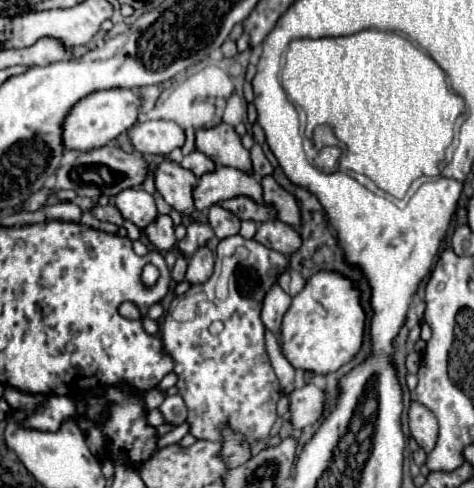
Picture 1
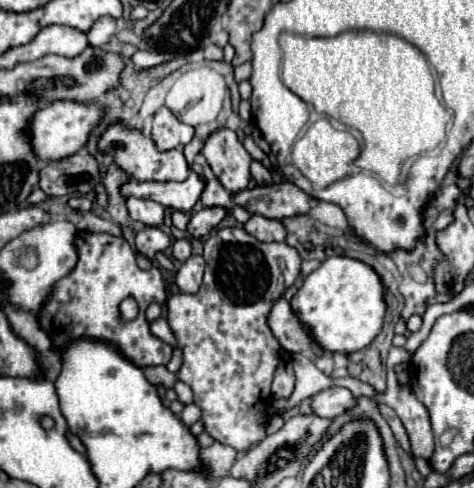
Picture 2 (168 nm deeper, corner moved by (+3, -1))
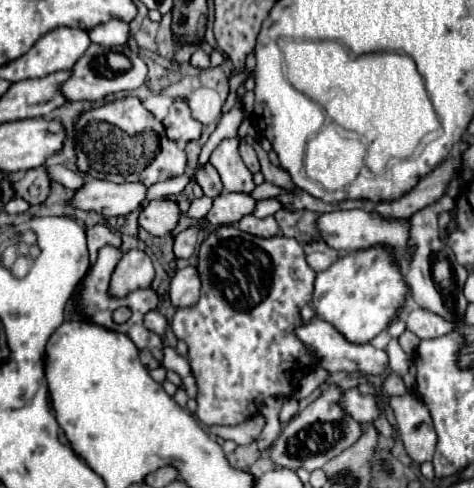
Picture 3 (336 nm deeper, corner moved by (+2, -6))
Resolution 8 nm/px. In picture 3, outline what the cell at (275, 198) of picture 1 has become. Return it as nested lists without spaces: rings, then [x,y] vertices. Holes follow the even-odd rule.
[[[241,143],[239,151],[241,151],[241,157],[243,157],[243,161],[245,161],[247,169],[249,169],[251,173],[259,173],[259,171],[261,171],[261,167],[259,167],[259,159],[257,159],[257,155],[255,155],[253,147],[251,147],[251,145],[247,145],[247,143]]]

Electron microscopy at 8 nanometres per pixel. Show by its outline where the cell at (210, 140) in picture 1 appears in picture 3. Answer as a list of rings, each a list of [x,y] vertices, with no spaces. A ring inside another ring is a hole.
[[[245,121],[233,139],[223,139],[211,153],[211,165],[219,171],[225,191],[251,193],[255,189],[253,175],[245,167],[239,155],[239,143],[245,139],[249,131],[251,131],[251,123]]]

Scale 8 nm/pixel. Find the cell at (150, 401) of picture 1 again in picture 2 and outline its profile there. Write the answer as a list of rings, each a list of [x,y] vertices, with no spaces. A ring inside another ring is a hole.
[[[146,366],[144,368],[144,376],[152,382],[152,384],[164,384],[166,388],[170,388],[176,382],[176,376],[166,368],[166,366]]]

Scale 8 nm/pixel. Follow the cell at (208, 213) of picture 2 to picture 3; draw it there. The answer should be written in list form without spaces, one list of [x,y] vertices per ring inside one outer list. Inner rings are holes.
[[[223,191],[219,197],[213,199],[213,207],[211,207],[211,211],[207,213],[205,219],[213,227],[233,225],[241,217],[253,213],[253,209],[255,209],[255,201],[251,199],[251,195]]]

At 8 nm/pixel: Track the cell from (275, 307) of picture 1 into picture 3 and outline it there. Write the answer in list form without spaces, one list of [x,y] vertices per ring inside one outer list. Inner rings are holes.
[[[313,319],[313,321],[297,325],[295,327],[295,335],[305,345],[305,349],[313,357],[317,357],[321,361],[323,369],[327,369],[329,373],[337,373],[337,371],[361,371],[361,373],[381,375],[385,371],[387,361],[389,361],[385,351],[375,349],[371,343],[367,343],[367,345],[353,345],[353,343],[345,341],[345,337],[333,325],[321,321],[321,319]]]

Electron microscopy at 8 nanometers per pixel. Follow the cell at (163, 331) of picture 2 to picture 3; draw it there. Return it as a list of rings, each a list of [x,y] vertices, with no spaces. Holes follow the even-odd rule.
[[[165,345],[163,367],[178,373],[179,377],[183,379],[183,385],[187,387],[187,395],[189,395],[189,397],[195,397],[195,379],[193,379],[193,375],[191,375],[191,367],[189,367],[187,357],[177,355],[177,351],[173,349],[173,347]]]

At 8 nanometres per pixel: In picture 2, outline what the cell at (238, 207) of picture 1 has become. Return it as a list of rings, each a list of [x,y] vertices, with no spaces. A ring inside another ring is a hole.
[[[272,182],[268,186],[256,186],[234,194],[234,204],[266,218],[286,218],[308,214],[318,200],[302,192],[292,182]]]

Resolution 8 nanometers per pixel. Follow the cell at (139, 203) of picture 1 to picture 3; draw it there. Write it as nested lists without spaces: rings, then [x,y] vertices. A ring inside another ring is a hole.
[[[173,199],[149,201],[149,205],[139,211],[139,227],[157,237],[171,233],[177,221],[179,221],[179,207]]]

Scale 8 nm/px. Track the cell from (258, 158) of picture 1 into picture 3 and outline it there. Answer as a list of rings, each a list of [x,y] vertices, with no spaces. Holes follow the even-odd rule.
[[[253,143],[253,149],[257,151],[257,157],[259,157],[259,161],[261,161],[261,171],[263,171],[263,175],[265,175],[265,181],[275,183],[275,185],[279,185],[279,187],[283,187],[283,189],[293,189],[293,187],[295,187],[293,181],[291,181],[291,177],[287,175],[287,171],[283,171],[281,167],[271,165],[267,153],[263,151],[263,147],[261,147],[259,143]]]

